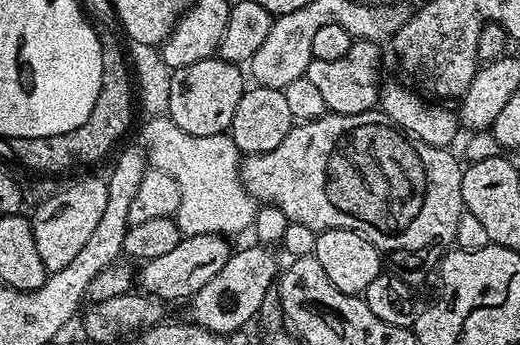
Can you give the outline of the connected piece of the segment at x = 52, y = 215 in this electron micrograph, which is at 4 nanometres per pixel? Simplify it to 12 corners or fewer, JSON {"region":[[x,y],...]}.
{"region":[[106,179],[33,208],[47,272],[72,265],[108,205]]}

